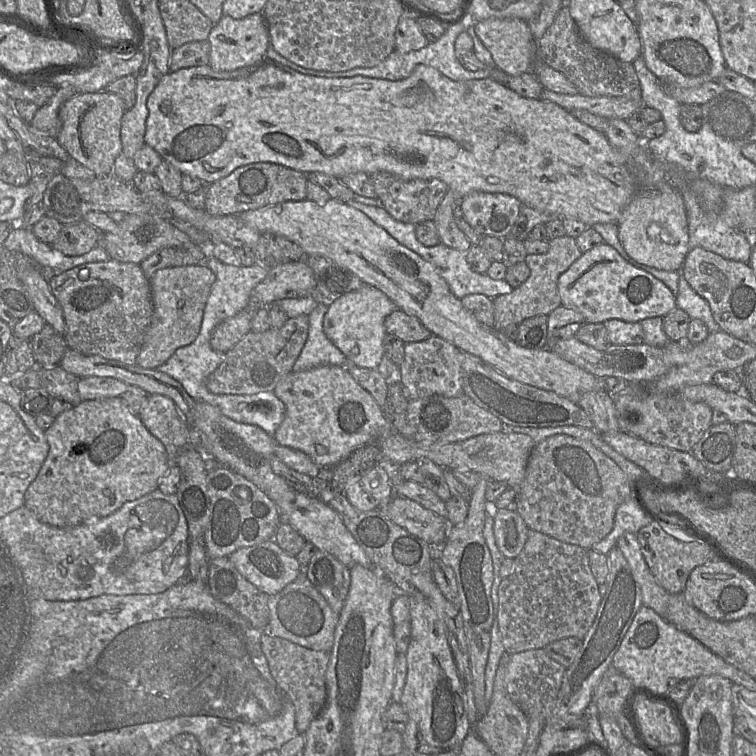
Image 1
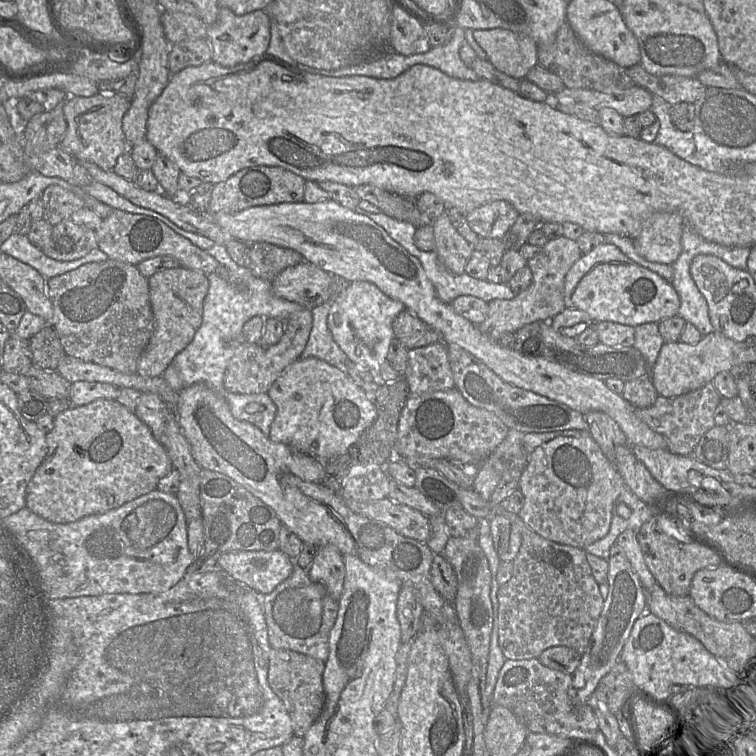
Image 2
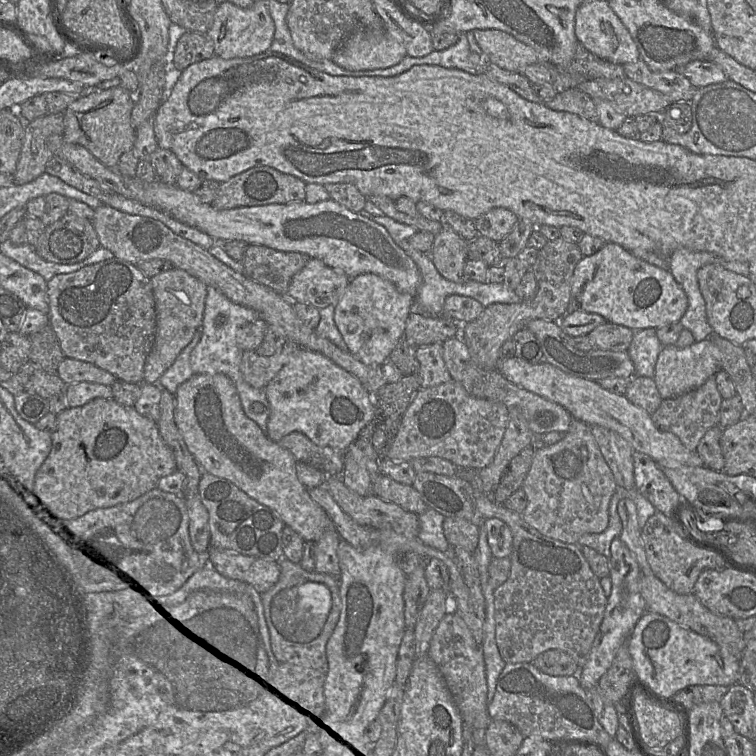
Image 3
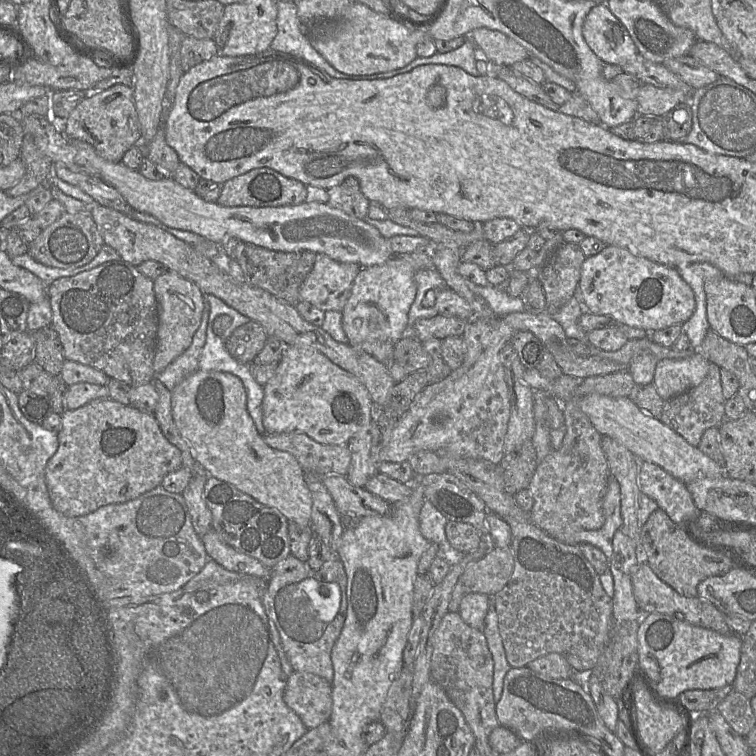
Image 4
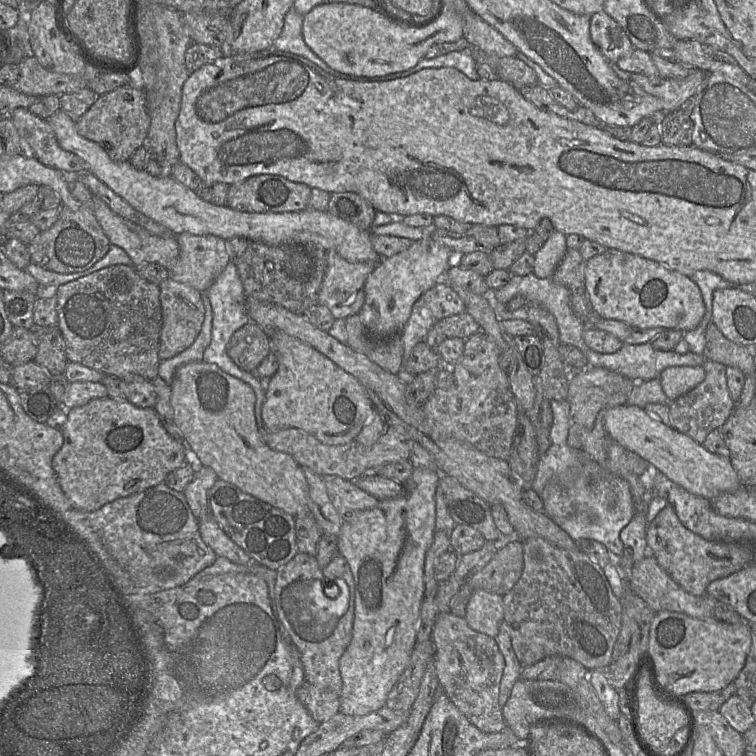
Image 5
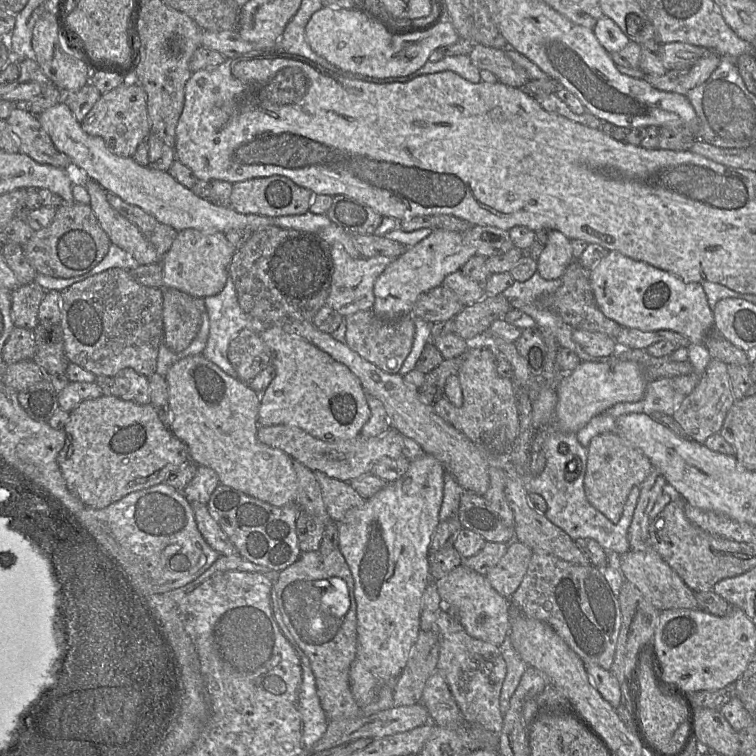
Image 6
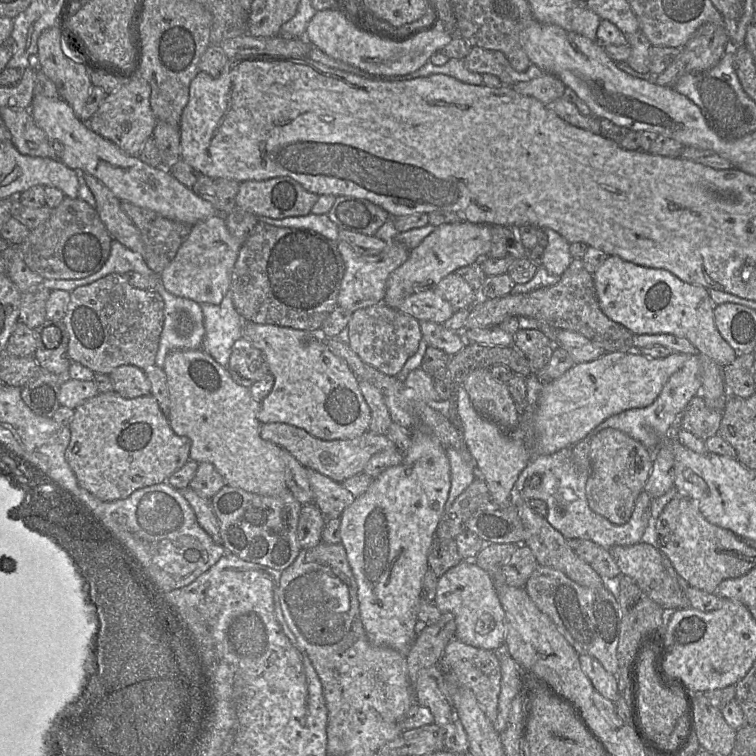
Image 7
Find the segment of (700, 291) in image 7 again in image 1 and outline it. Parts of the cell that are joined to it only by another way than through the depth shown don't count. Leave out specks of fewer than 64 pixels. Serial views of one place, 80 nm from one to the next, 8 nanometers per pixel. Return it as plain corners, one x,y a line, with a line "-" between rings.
604,242
583,253
557,282
561,304
582,314
587,323
604,323
618,319
639,322
646,318
664,317
676,306
676,296
659,279
638,269

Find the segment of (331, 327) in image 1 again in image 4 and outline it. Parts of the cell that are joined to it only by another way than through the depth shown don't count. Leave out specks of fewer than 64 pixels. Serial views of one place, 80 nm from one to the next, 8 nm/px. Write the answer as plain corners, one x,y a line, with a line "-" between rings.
431,244
430,248
394,255
381,265
362,268
341,311
342,328
348,344
370,354
379,362
392,360
394,347
407,327
408,312
417,292
414,276
421,269
434,266

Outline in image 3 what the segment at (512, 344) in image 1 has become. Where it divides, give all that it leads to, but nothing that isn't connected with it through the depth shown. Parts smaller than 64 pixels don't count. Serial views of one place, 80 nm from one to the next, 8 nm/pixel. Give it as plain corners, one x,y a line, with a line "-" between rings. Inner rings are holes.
124,177
124,185
132,191
132,200
164,211
175,220
208,234
217,243
242,241
282,252
299,252
343,271
350,278
373,273
392,282
401,292
414,298
417,294
420,271
386,228
332,199
314,204
303,201
218,210
177,185
161,181
144,183
136,177
-
515,356
499,358
496,369
511,383
563,406
573,419
578,419
589,426
598,425
615,431
634,451
646,454
659,467
704,466
698,453
689,451
676,435
659,430
649,413
632,404
625,395
618,395
602,388
597,381
569,375
548,362
530,364

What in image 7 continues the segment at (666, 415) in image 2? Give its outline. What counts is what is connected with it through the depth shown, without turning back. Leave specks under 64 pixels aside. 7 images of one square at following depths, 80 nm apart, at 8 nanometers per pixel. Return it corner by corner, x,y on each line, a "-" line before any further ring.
700,395
693,397
679,415
678,428
684,429
699,439
706,439
718,434
723,411
707,407

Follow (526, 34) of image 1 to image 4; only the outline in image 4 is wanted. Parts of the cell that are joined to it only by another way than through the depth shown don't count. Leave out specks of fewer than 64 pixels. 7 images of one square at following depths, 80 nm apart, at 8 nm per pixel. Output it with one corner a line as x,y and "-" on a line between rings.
477,28
470,33
470,38
479,49
480,56
494,65
510,67
531,56
525,47
498,30

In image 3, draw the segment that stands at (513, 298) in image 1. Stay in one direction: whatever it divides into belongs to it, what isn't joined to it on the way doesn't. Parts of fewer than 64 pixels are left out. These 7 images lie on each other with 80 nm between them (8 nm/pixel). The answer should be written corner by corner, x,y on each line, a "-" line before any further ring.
562,237
548,241
530,267
538,284
538,290
533,299
515,304
490,304
475,320
462,324
460,335
474,363
484,369
496,369
503,343
513,338
517,331
525,328
529,321
560,319
568,308
573,272
582,258
583,255
576,243

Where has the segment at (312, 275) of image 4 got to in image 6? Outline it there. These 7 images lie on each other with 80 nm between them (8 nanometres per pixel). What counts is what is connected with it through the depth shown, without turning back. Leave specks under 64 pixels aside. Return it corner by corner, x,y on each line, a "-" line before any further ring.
341,244
331,245
333,274
326,306
340,313
344,318
358,311
372,309
375,301
374,284
380,274
393,261
388,256
373,256
370,258
352,258

